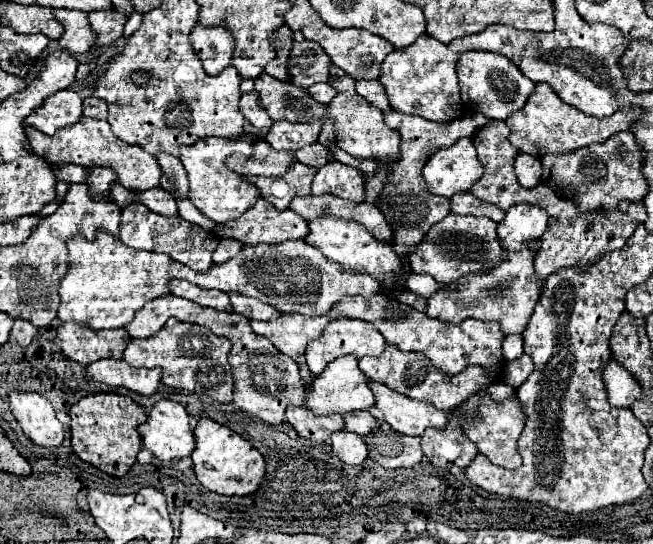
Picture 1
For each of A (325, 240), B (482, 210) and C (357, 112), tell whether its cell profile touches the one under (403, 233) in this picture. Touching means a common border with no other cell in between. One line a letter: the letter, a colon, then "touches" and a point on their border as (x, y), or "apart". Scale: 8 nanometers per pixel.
A: touches (398, 256)
B: touches (449, 205)
C: touches (396, 157)

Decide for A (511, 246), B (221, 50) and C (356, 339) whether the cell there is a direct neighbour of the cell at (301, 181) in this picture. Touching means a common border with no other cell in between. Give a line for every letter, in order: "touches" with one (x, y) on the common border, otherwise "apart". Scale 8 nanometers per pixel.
A: apart
B: apart
C: apart

